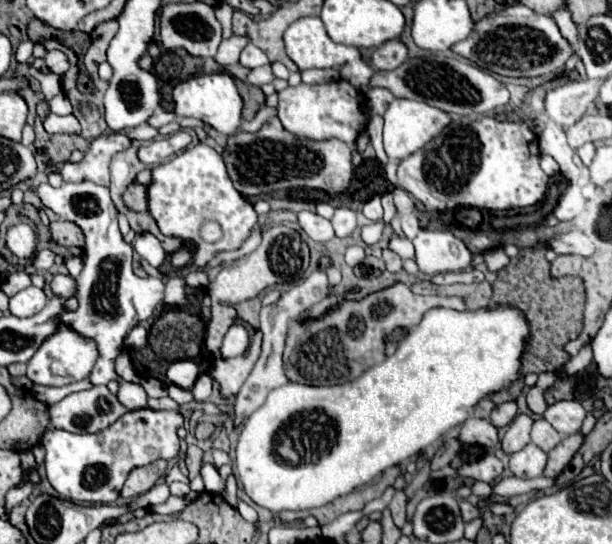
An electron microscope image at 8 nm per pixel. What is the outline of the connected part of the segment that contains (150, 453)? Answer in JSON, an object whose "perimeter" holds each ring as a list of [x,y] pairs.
{"perimeter":[[[132,410],[116,424],[96,434],[72,434],[66,430],[48,430],[46,444],[46,476],[54,490],[72,502],[112,504],[124,486],[126,476],[136,466],[146,466],[158,458],[172,460],[178,456],[180,440],[176,430],[184,418],[178,412]]]}

